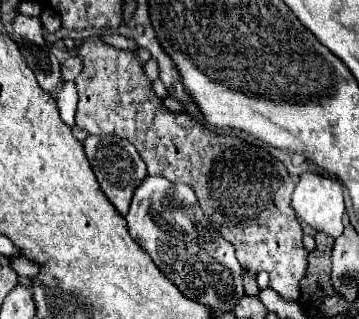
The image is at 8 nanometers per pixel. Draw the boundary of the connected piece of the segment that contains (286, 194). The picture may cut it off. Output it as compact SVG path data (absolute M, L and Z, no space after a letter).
M93 34L79 44L77 56L83 60L83 72L75 80L79 90L79 106L75 114L77 126L87 130L87 134L117 134L121 138L127 138L139 150L149 174L165 176L171 182L189 184L195 190L203 212L217 226L221 236L235 246L239 264L255 272L267 270L271 276L269 286L285 300L297 300L299 280L307 270L307 250L301 244L301 224L291 208L291 194L295 190L295 184L283 162L273 158L261 146L247 144L235 136L215 134L193 120L189 114L175 114L167 110L163 106L163 100L153 92L151 80L145 76L145 64L139 62L131 50L115 48Z

